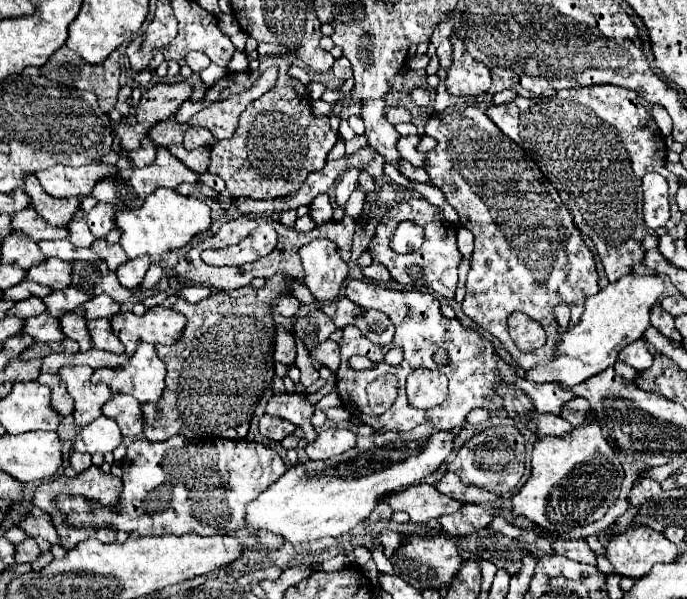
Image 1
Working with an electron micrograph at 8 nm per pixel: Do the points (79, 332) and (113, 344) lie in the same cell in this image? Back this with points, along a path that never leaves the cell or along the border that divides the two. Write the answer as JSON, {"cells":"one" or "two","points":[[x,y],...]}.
{"cells":"two","points":[[88,320],[87,327],[88,330],[90,330],[93,347]]}

